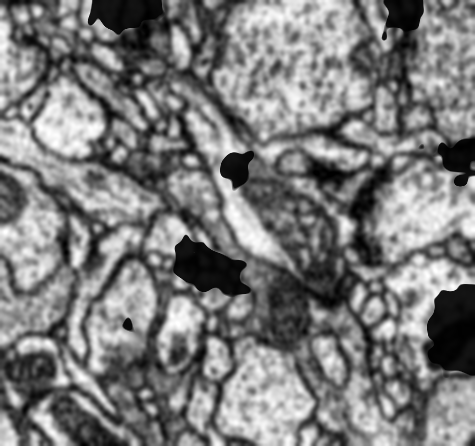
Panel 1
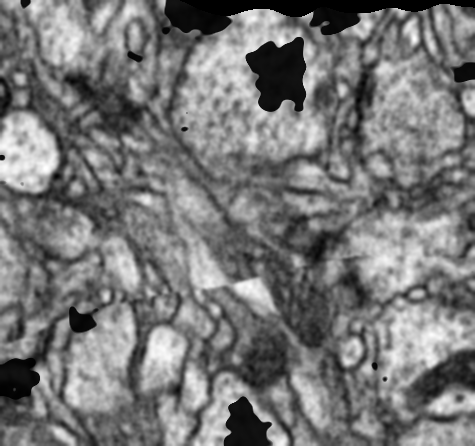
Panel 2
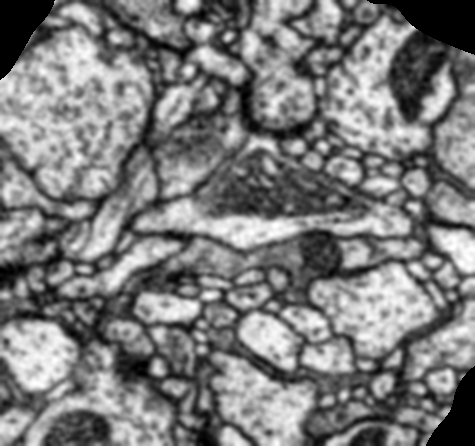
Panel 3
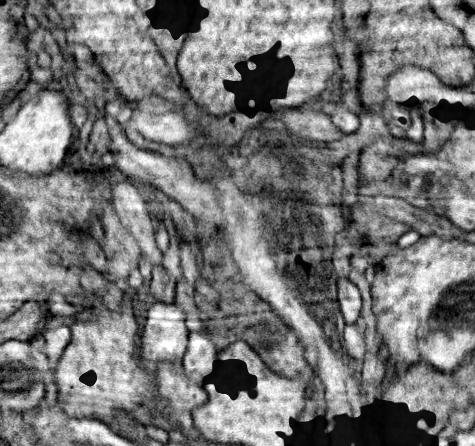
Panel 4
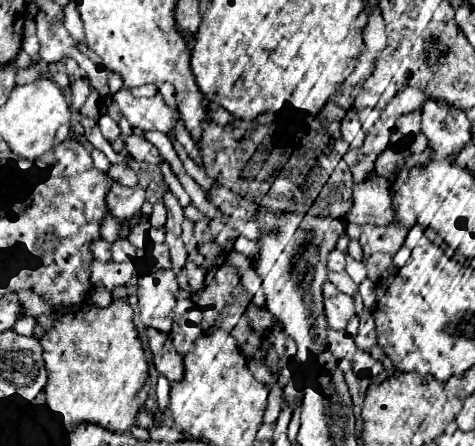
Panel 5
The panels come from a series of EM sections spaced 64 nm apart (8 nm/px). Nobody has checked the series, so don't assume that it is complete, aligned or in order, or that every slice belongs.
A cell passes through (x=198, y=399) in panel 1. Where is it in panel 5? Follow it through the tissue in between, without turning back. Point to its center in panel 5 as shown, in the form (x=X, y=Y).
(x=170, y=364)

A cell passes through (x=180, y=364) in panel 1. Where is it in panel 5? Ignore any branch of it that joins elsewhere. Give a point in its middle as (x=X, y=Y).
(x=157, y=291)

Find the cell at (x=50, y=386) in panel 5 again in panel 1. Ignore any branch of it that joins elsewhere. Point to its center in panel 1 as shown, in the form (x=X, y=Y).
(x=118, y=325)

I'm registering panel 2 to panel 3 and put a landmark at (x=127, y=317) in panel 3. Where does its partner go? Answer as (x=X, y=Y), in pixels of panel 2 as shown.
(x=93, y=221)

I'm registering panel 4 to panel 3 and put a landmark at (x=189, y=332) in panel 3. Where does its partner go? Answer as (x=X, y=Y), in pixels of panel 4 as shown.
(x=132, y=267)

